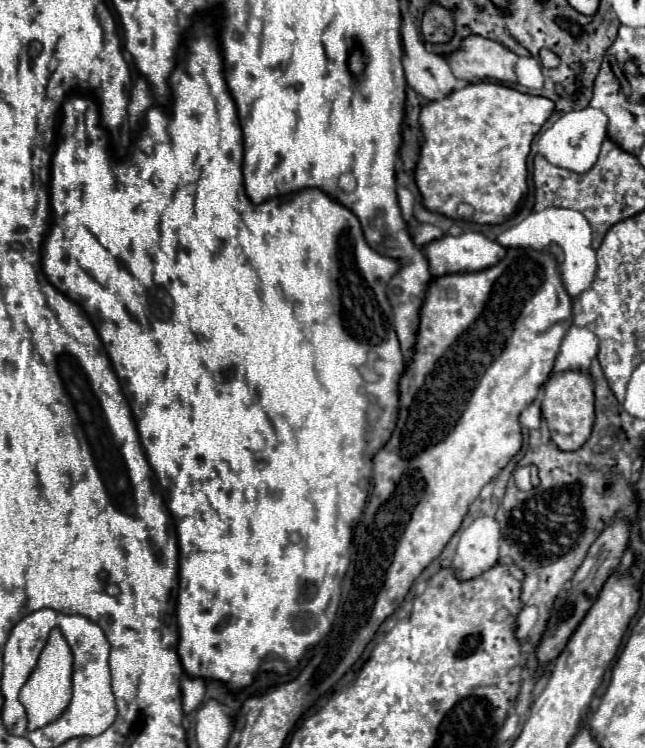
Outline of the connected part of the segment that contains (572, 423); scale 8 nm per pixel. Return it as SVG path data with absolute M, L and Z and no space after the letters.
M579 370L551 374L551 378L547 380L547 384L543 388L541 412L543 412L543 422L549 430L551 442L563 452L579 450L589 440L591 428L593 428L593 422L595 422L591 374L579 372Z

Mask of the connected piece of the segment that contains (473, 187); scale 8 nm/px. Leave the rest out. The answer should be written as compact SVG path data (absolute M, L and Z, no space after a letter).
M475 82L465 88L453 90L441 100L425 104L419 114L425 142L415 172L425 208L449 218L457 218L457 206L461 202L469 202L475 208L475 214L471 216L473 222L503 224L515 212L517 204L527 192L527 154L531 150L531 140L553 110L555 104L549 98L523 94L515 88L493 82Z

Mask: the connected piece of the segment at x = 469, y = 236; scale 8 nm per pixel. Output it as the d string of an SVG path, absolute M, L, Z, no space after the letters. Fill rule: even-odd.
M463 232L461 236L443 234L441 238L425 244L423 252L433 276L485 270L505 256L505 248L501 244L479 232Z

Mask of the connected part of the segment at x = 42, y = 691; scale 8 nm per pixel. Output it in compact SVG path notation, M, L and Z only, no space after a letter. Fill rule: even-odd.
M53 628L47 644L37 660L37 666L33 668L33 672L29 674L27 682L23 684L21 692L19 692L19 700L25 708L28 719L28 730L40 728L57 718L67 710L69 702L71 702L71 648L67 644L67 640L63 638L63 634L59 632L59 628Z

